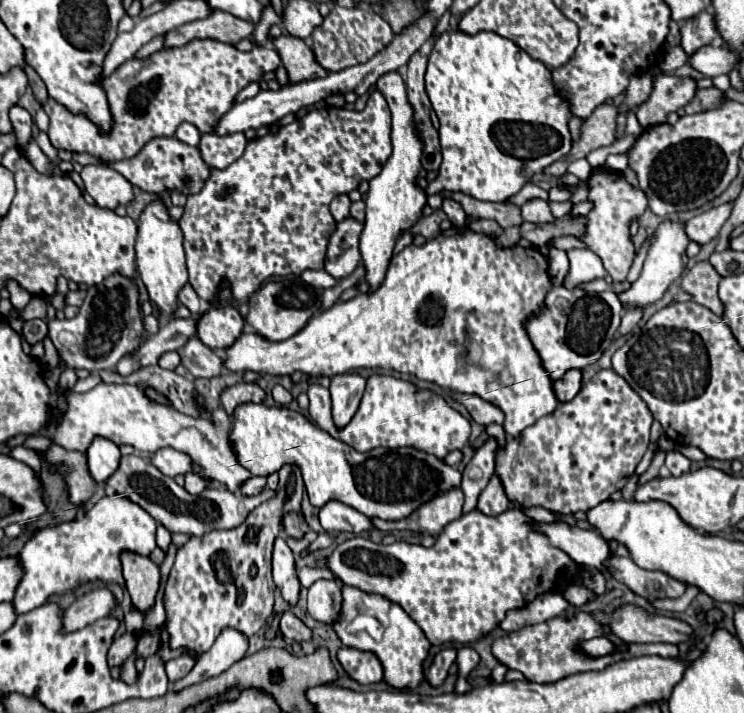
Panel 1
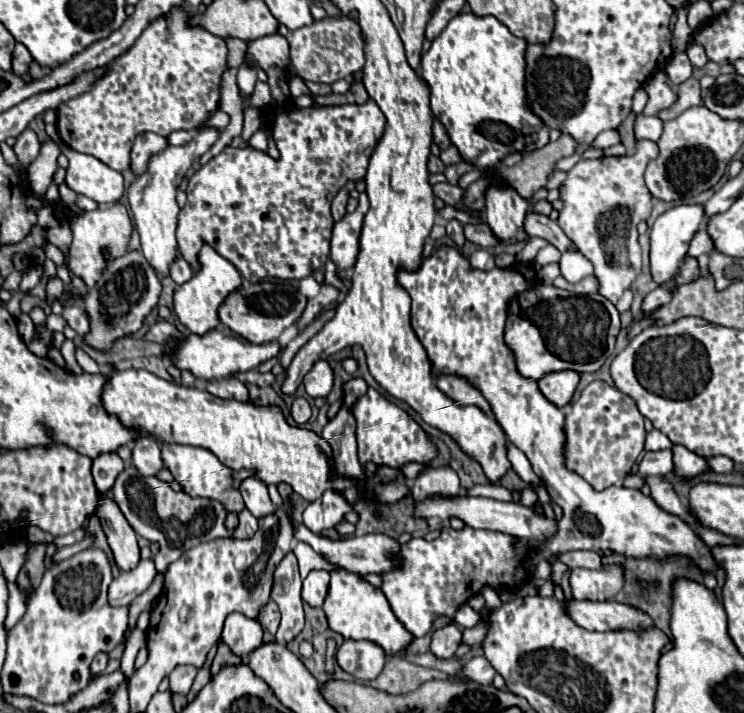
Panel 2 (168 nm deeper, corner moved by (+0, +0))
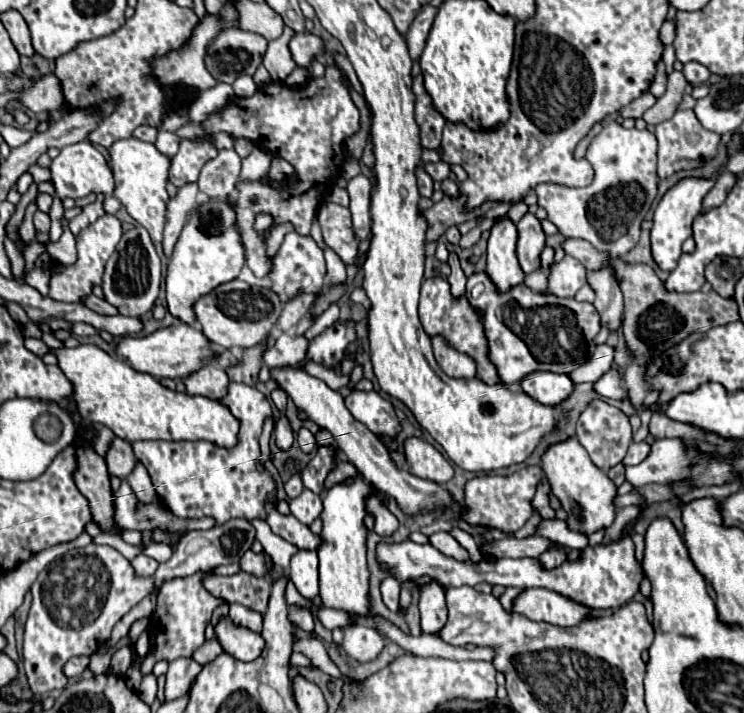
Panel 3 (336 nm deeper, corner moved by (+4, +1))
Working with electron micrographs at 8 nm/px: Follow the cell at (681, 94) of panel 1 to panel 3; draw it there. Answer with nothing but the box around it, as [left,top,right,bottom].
[621,93,657,119]

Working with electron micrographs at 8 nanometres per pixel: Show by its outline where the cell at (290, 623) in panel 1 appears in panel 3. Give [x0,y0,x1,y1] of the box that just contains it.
[203,573,271,615]

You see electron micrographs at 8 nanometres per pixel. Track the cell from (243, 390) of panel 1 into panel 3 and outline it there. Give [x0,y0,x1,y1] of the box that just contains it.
[183,363,229,399]

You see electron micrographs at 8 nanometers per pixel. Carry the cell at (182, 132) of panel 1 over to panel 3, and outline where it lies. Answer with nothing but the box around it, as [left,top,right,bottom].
[155,131,181,157]

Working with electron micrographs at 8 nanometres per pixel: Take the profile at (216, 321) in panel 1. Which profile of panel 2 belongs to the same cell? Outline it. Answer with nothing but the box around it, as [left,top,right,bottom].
[173,244,243,334]

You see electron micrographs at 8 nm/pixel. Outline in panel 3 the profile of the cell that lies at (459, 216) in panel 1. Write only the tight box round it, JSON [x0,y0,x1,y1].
[447,253,467,297]

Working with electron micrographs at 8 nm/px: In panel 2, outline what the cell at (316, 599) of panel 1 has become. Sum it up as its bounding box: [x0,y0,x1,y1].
[303,570,329,608]

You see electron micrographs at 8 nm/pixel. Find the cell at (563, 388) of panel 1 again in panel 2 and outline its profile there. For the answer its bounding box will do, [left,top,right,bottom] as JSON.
[537,370,579,408]

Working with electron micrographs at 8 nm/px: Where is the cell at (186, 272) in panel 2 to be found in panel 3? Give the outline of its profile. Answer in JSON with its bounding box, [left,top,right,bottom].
[163,183,204,257]

